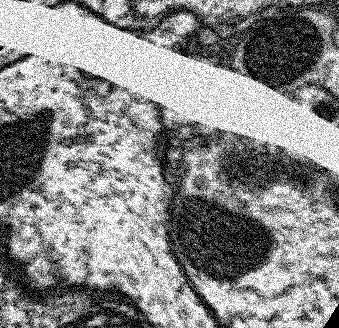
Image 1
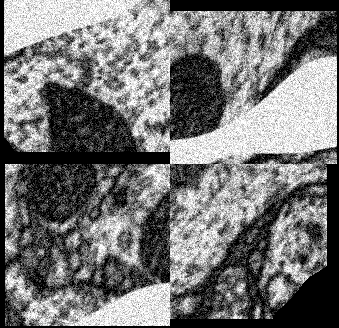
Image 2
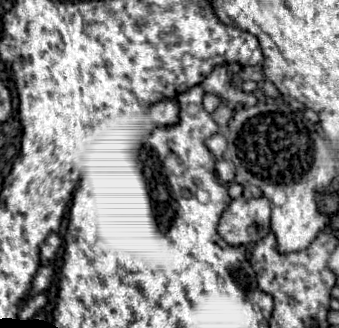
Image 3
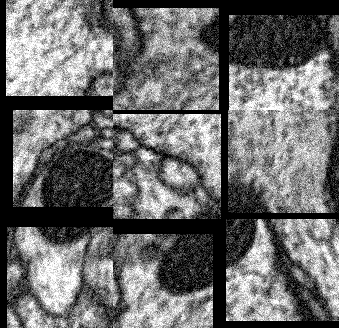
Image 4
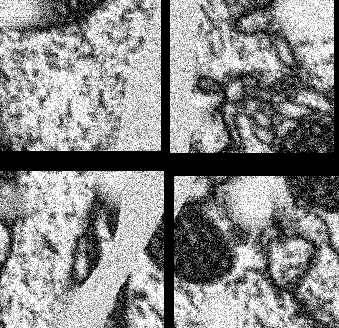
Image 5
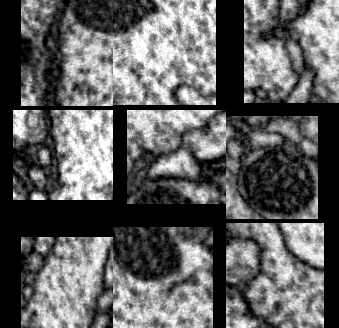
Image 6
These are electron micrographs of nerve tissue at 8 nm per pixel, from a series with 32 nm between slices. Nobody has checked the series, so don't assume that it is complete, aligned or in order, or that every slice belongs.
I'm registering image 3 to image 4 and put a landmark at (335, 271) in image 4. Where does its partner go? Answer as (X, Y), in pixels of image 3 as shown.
(16, 241)

